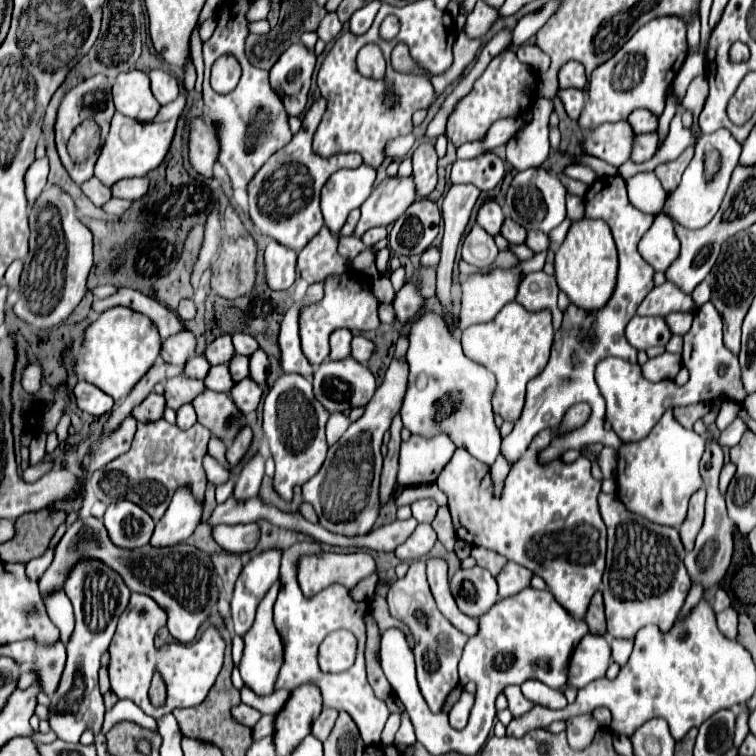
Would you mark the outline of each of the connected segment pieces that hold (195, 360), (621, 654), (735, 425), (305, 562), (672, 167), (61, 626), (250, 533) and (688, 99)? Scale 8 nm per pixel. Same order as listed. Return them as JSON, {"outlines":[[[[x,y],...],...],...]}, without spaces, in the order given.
{"outlines":[[[[192,356],[188,366],[184,368],[184,374],[192,376],[192,378],[206,378],[208,370],[210,370],[210,362],[204,356]]],[[[612,638],[610,640],[610,646],[612,646],[612,660],[618,662],[620,666],[624,666],[630,658],[630,652],[634,648],[634,642],[632,640],[620,640],[620,638]]],[[[736,418],[736,420],[734,420],[734,422],[732,422],[732,424],[730,424],[722,434],[720,434],[720,438],[718,438],[720,446],[736,446],[746,430],[748,430],[746,420]]],[[[368,552],[354,554],[330,554],[320,558],[302,558],[297,580],[304,596],[316,596],[332,582],[344,586],[356,586],[360,580],[376,572],[376,562]]],[[[686,148],[686,150],[680,154],[678,160],[668,162],[668,164],[660,164],[660,166],[654,170],[656,176],[660,178],[660,182],[662,182],[662,186],[664,186],[666,192],[672,192],[672,190],[680,184],[682,172],[684,172],[684,168],[688,166],[688,162],[692,160],[692,156],[694,156],[694,148]]],[[[56,588],[48,594],[42,596],[44,608],[48,618],[54,622],[54,626],[60,630],[60,640],[66,644],[74,630],[74,614],[72,614],[72,604],[62,588]]],[[[220,524],[212,528],[212,538],[228,552],[248,552],[258,542],[258,524]]],[[[694,78],[690,82],[690,86],[688,86],[686,96],[682,98],[682,108],[688,108],[688,110],[694,112],[694,124],[696,124],[696,118],[698,118],[702,106],[704,106],[706,98],[708,98],[708,82],[706,82],[706,78],[704,78],[704,82]]]]}

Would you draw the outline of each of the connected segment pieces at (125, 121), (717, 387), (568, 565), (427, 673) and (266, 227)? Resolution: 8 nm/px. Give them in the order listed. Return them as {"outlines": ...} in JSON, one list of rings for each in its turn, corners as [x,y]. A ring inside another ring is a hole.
{"outlines":[[[[180,94],[174,102],[162,106],[160,114],[152,122],[136,122],[136,120],[126,118],[126,116],[116,112],[112,118],[112,124],[110,124],[110,134],[108,134],[108,138],[102,146],[100,158],[96,162],[94,176],[104,186],[112,186],[118,180],[134,178],[134,176],[146,176],[148,172],[156,170],[170,152],[176,124],[178,124],[178,118],[182,116],[184,108],[186,108],[186,94]]],[[[712,302],[699,307],[683,341],[682,362],[690,370],[690,380],[684,386],[678,386],[671,379],[652,383],[644,379],[640,365],[626,362],[622,358],[604,358],[596,364],[596,382],[606,401],[606,420],[612,424],[612,430],[620,436],[622,442],[640,442],[646,438],[656,420],[670,407],[699,403],[704,398],[730,398],[736,402],[744,400],[746,394],[740,386],[738,358],[722,344],[722,318]],[[720,364],[726,364],[722,376],[718,374]]],[[[544,430],[532,440],[532,444],[522,454],[522,458],[514,462],[514,466],[510,468],[510,474],[504,480],[500,496],[494,494],[490,466],[472,458],[472,454],[468,454],[468,450],[464,448],[458,448],[454,452],[452,460],[440,472],[436,484],[448,496],[452,526],[458,540],[470,546],[482,546],[494,550],[502,554],[506,560],[512,560],[532,570],[536,576],[546,580],[548,590],[564,608],[568,608],[568,612],[574,618],[584,618],[584,610],[588,608],[592,594],[598,590],[606,566],[606,526],[598,508],[598,494],[602,482],[592,478],[590,462],[578,460],[566,464],[562,460],[552,460],[542,464],[538,456],[550,444],[550,440],[552,440],[552,430]]],[[[414,560],[404,578],[396,580],[388,590],[388,606],[390,614],[404,622],[414,636],[414,656],[416,656],[416,672],[418,684],[424,700],[428,702],[432,712],[440,712],[448,694],[458,686],[458,660],[468,642],[468,636],[456,630],[444,614],[436,608],[434,596],[426,582],[426,564],[424,560]]],[[[324,98],[314,102],[312,108],[304,114],[302,128],[294,134],[292,142],[278,150],[248,184],[250,218],[254,226],[262,230],[262,234],[276,238],[296,252],[302,250],[302,246],[308,244],[324,224],[324,218],[320,214],[320,190],[326,184],[328,176],[332,176],[332,172],[340,168],[356,168],[362,164],[360,154],[336,154],[330,158],[320,158],[312,152],[312,136],[322,120],[324,110]]]]}

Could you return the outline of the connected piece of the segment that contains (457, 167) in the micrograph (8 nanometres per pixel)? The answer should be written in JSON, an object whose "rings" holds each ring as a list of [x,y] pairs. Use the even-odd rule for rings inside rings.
{"rings":[[[494,152],[482,154],[472,160],[456,160],[452,164],[452,184],[474,184],[480,190],[496,188],[506,174],[504,160]]]}

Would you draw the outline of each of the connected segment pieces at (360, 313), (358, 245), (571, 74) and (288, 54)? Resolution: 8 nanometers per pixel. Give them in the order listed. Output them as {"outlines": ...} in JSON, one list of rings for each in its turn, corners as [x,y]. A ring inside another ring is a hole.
{"outlines":[[[[342,272],[342,274],[330,274],[324,280],[324,298],[320,302],[304,306],[300,310],[300,340],[302,340],[302,350],[312,362],[314,368],[318,368],[324,360],[328,360],[330,354],[330,344],[328,338],[334,330],[338,328],[348,328],[348,330],[376,330],[380,326],[378,318],[378,298],[374,296],[370,282],[362,278],[360,272]]],[[[336,234],[339,243],[338,243],[338,253],[345,257],[346,259],[355,258],[360,252],[364,251],[367,247],[364,243],[357,238],[357,241],[348,241],[348,238],[345,236],[340,236]]],[[[568,62],[562,70],[560,70],[560,88],[586,88],[588,78],[586,78],[586,70],[584,64],[580,62]]],[[[302,42],[292,44],[272,66],[270,82],[282,94],[288,116],[300,116],[310,90],[316,56]],[[302,90],[302,96],[294,96]]]]}

